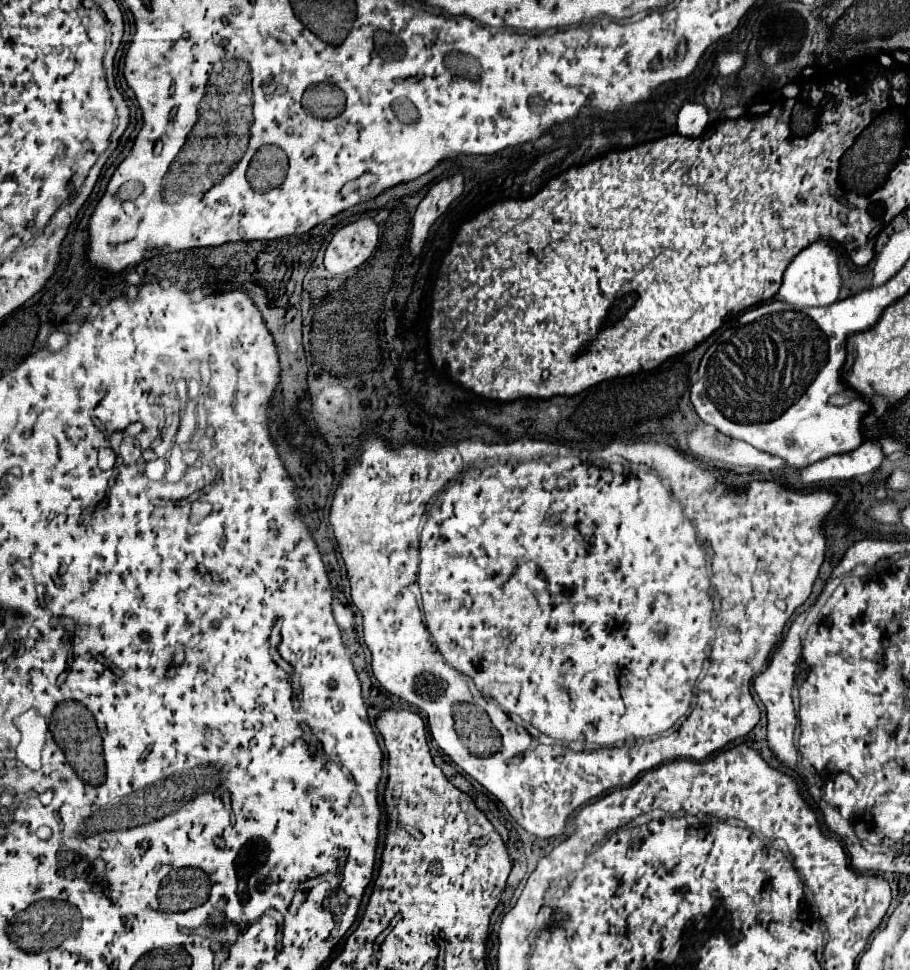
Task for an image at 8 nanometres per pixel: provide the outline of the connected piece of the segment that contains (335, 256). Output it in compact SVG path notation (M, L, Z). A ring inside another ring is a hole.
M362 214L358 220L342 226L332 236L324 254L324 266L334 276L350 272L366 262L376 246L378 224L370 216Z

